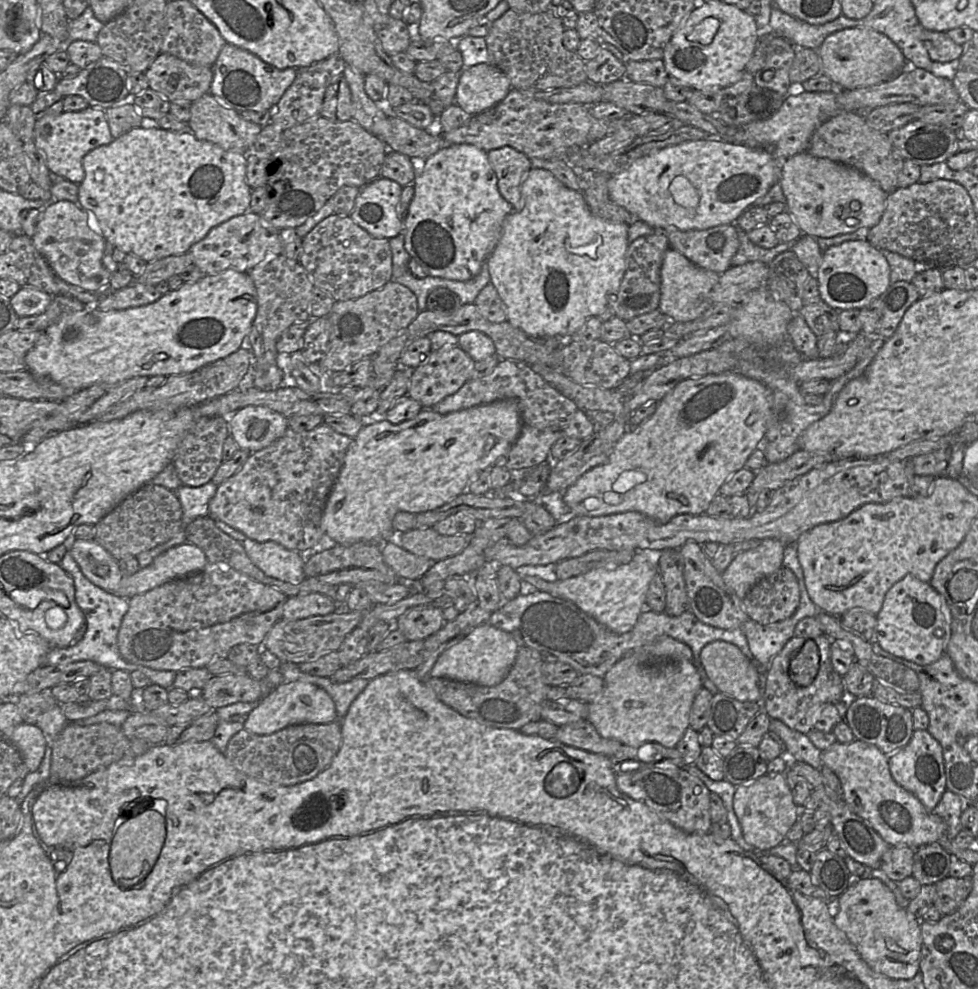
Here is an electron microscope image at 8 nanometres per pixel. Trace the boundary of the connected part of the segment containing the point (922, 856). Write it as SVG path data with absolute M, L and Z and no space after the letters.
M936 842L915 849L912 876L921 885L931 885L949 876L953 857Z

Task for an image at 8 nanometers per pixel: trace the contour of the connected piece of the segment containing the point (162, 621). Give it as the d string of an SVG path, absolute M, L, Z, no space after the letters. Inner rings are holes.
M210 563L199 572L185 578L169 581L161 586L149 590L143 594L138 594L129 599L129 609L124 615L118 632L118 648L121 656L133 664L138 664L152 668L154 670L175 671L178 672L185 668L204 668L209 663L226 659L232 647L238 644L251 644L262 647L262 644L273 625L282 618L283 606L287 596L277 589L262 584L261 582L236 571L226 563Z

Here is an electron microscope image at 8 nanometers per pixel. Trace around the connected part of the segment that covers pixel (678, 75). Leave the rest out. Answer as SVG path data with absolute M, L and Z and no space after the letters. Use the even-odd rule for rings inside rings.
M709 1L697 2L695 8L676 30L667 44L663 62L666 72L693 90L723 89L739 81L757 46L759 28L755 17L735 5ZM706 18L718 20L719 27L708 45L687 39L694 27Z

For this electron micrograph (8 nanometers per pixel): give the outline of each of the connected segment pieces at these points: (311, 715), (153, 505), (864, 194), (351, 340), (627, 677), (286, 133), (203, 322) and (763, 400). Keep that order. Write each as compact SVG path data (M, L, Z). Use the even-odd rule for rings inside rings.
M304 682L282 683L262 698L247 715L244 730L257 735L270 735L286 727L299 724L327 724L340 720L332 697L322 688Z
M149 482L124 499L95 525L94 541L118 561L126 555L136 557L171 539L181 527L182 515L182 505L176 494Z
M803 151L780 162L781 185L786 210L802 234L823 238L853 233L860 228L872 228L886 208L886 193L880 185L864 173Z
M393 281L357 299L335 301L327 316L330 321L328 350L317 364L322 371L343 371L349 365L375 354L408 327L418 313L415 294Z
M626 654L603 677L602 693L588 703L587 720L604 738L614 739L622 745L640 746L655 742L666 748L675 748L689 727L690 711L702 681L692 661L674 660L643 664L632 654Z
M318 115L302 124L285 129L281 133L278 149L271 157L268 185L268 204L261 217L278 230L296 228L315 215L323 205L343 186L364 187L381 176L381 168L389 152L388 146L365 130L356 121L332 121Z
M228 269L215 275L205 275L196 282L184 282L177 290L170 290L165 295L162 295L157 301L147 305L131 307L124 310L109 311L102 311L94 306L86 306L82 311L67 314L41 332L40 338L25 356L25 370L28 370L36 378L49 379L63 387L77 391L95 384L116 384L137 376L151 377L162 375L168 377L170 375L190 373L218 359L228 356L245 345L256 312L257 292L249 274Z
M725 372L722 374L709 374L702 377L692 377L685 379L671 389L657 404L655 412L642 421L638 426L628 429L614 445L606 463L597 465L582 476L575 483L570 485L565 491L563 500L571 508L576 516L597 517L624 512L640 512L641 514L660 523L666 523L673 517L681 514L700 515L704 514L712 499L719 493L720 487L725 481L738 470L744 468L748 457L754 450L761 446L767 427L767 421L771 414L772 393L768 387L761 382L747 378L735 372ZM613 492L621 495L622 500L618 504L609 504L604 496ZM589 497L596 497L599 506L593 510L588 510L583 505L583 500Z

